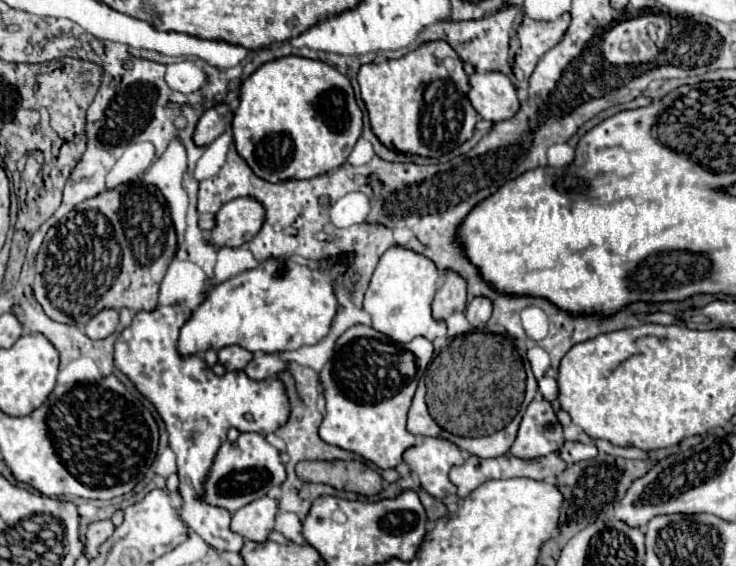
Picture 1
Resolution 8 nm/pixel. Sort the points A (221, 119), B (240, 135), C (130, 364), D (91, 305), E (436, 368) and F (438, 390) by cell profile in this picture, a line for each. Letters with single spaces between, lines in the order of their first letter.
A
B
C
D
E F

